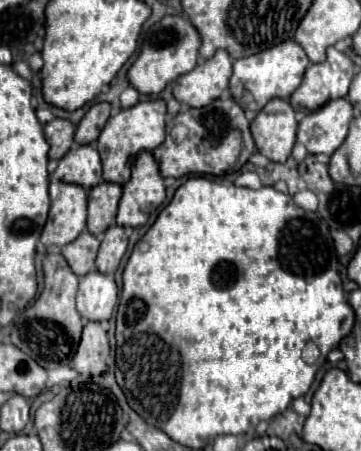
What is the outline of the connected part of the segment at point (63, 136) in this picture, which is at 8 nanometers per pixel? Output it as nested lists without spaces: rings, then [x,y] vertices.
[[[54,118],[52,122],[48,122],[44,126],[44,134],[46,134],[46,140],[50,144],[50,152],[48,156],[52,160],[60,160],[72,146],[74,142],[74,124],[70,120],[62,120],[62,118]]]

